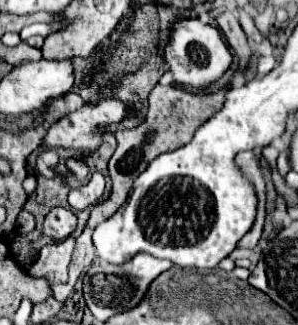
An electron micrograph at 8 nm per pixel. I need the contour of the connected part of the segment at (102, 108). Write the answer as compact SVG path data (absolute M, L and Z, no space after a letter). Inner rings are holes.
M104 98L97 104L85 104L79 110L65 114L55 124L51 124L45 138L41 140L41 146L45 146L45 148L71 148L71 150L79 152L79 158L87 160L101 146L101 128L120 122L126 113L126 105L115 98Z

